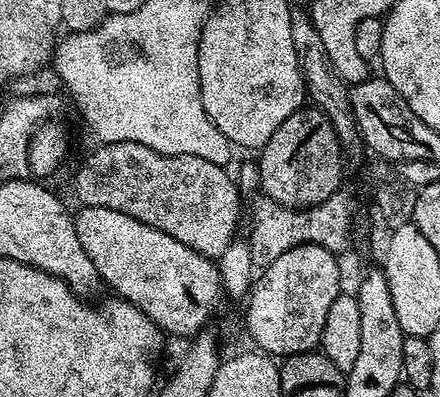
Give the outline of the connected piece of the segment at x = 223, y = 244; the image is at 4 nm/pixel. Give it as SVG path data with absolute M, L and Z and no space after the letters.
M136 141L102 143L97 148L75 176L80 205L111 208L132 216L212 260L235 240L235 216L243 196L224 167L204 157L158 153Z

